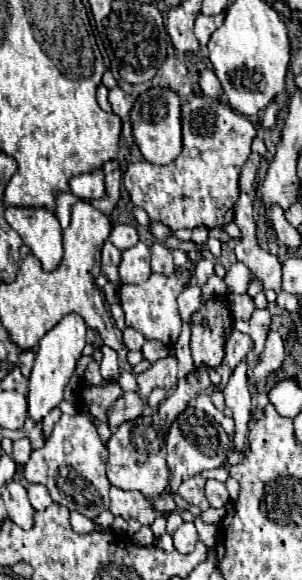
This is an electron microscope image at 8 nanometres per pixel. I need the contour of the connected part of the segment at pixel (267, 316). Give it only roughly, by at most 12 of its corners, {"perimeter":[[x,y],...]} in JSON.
{"perimeter":[[256,309],[248,321],[235,321],[234,328],[254,342],[254,360],[260,362],[271,314]]}

